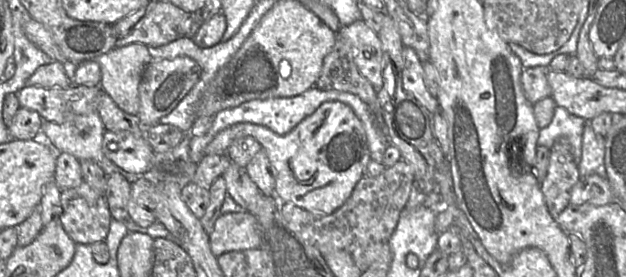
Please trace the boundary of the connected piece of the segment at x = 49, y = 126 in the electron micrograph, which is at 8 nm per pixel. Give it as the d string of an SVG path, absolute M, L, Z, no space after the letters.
M93 112L85 115L73 116L72 119L69 119L63 123L44 120L41 126L41 131L39 132L39 136L41 137L41 141L47 142L56 153L66 152L72 154L79 160L93 160L104 170L105 174L107 175L120 173L130 183L133 183L139 178L143 177L145 173L128 172L117 166L106 157L102 150L102 141L105 131L106 129L99 113Z

